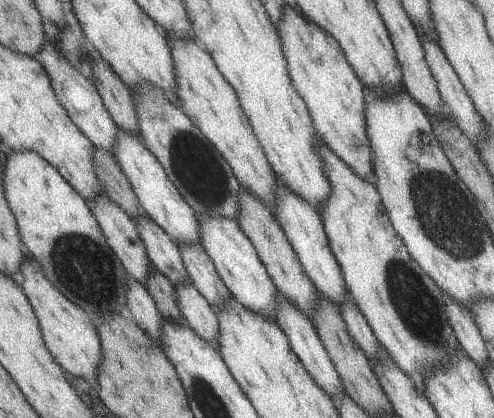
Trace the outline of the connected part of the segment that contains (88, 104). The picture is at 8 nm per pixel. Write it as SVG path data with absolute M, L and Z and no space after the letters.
M45 40L37 56L43 60L42 65L51 81L53 92L67 116L95 147L108 150L112 154L112 146L116 143L116 134L119 128L105 108L94 84L88 80L85 73L79 72L65 57L58 53L55 43Z

